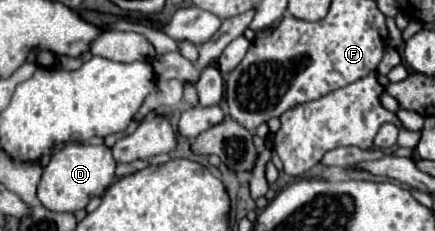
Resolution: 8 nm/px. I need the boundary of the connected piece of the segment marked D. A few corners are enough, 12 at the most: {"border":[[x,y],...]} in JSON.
{"border":[[67,145],[39,181],[49,211],[85,209],[113,181],[105,145]]}

